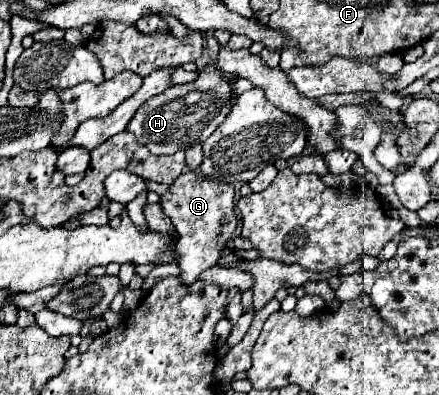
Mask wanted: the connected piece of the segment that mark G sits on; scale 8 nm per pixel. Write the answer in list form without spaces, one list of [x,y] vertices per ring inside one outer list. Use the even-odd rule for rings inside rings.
[[[193,170],[183,172],[169,190],[159,200],[163,214],[171,218],[177,230],[177,252],[179,252],[179,268],[181,280],[191,284],[199,278],[199,274],[217,264],[221,252],[227,248],[227,242],[233,238],[237,228],[237,212],[235,212],[235,188],[225,182],[207,180]]]

